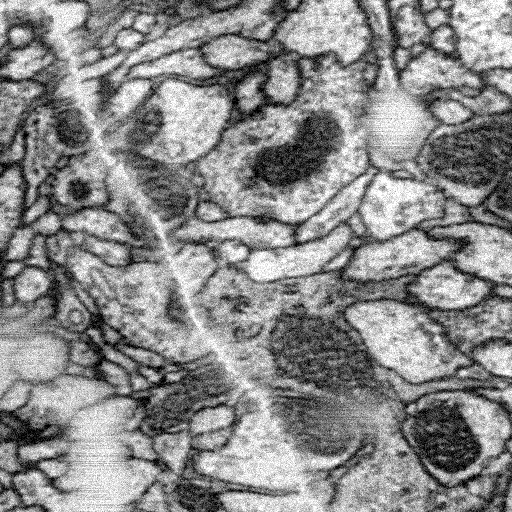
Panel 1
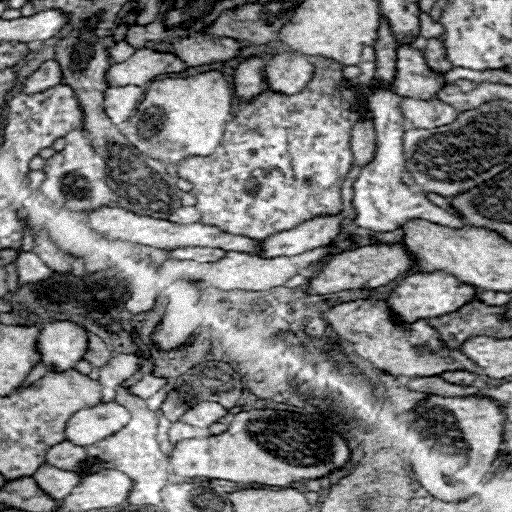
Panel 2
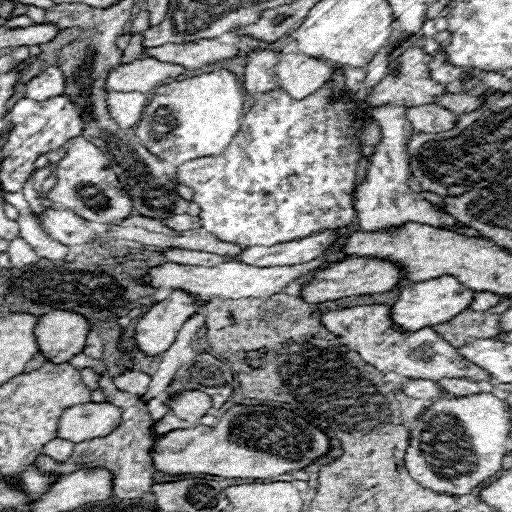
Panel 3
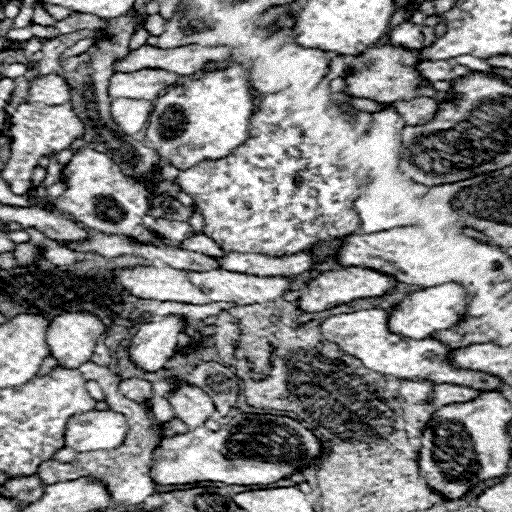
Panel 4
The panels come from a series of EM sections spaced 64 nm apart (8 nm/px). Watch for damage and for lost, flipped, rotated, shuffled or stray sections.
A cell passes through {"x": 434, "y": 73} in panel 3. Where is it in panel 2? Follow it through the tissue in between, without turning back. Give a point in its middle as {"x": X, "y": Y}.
{"x": 435, "y": 54}

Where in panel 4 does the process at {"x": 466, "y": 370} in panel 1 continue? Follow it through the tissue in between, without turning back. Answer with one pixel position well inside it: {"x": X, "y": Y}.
{"x": 443, "y": 395}

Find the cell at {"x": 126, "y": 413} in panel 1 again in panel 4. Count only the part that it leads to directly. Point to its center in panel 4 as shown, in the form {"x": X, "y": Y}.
{"x": 94, "y": 429}

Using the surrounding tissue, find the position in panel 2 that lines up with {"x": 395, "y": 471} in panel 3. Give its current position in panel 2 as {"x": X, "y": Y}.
{"x": 403, "y": 476}

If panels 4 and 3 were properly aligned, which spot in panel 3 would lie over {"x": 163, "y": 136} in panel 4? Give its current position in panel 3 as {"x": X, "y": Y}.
{"x": 157, "y": 130}

